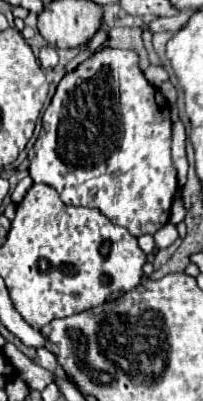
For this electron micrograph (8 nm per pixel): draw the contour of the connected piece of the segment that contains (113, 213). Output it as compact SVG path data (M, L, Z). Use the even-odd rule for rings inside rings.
M105 47L61 79L43 113L43 129L29 153L29 161L31 179L53 187L65 205L99 209L109 221L129 229L135 237L145 233L153 235L169 221L177 193L177 171L171 163L169 103L145 79L135 51Z

